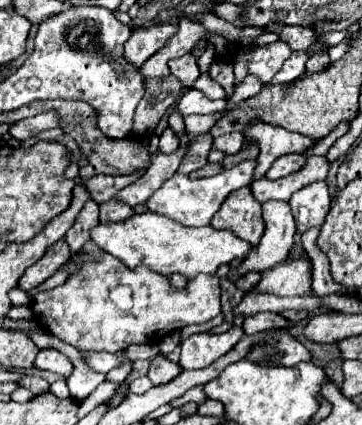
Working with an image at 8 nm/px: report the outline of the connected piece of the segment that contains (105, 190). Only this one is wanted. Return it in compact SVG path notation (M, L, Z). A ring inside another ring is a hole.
M136 171L131 175L123 176L91 176L89 180L83 180L83 178L75 178L75 184L85 184L87 192L91 194L91 198L101 204L105 200L111 200L121 188L129 186L131 183L139 179L145 171Z

